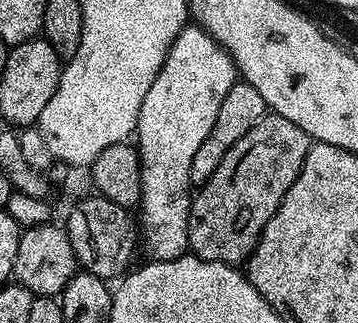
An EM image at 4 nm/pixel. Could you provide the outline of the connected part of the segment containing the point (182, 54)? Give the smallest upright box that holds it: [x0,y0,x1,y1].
[135,24,239,262]

